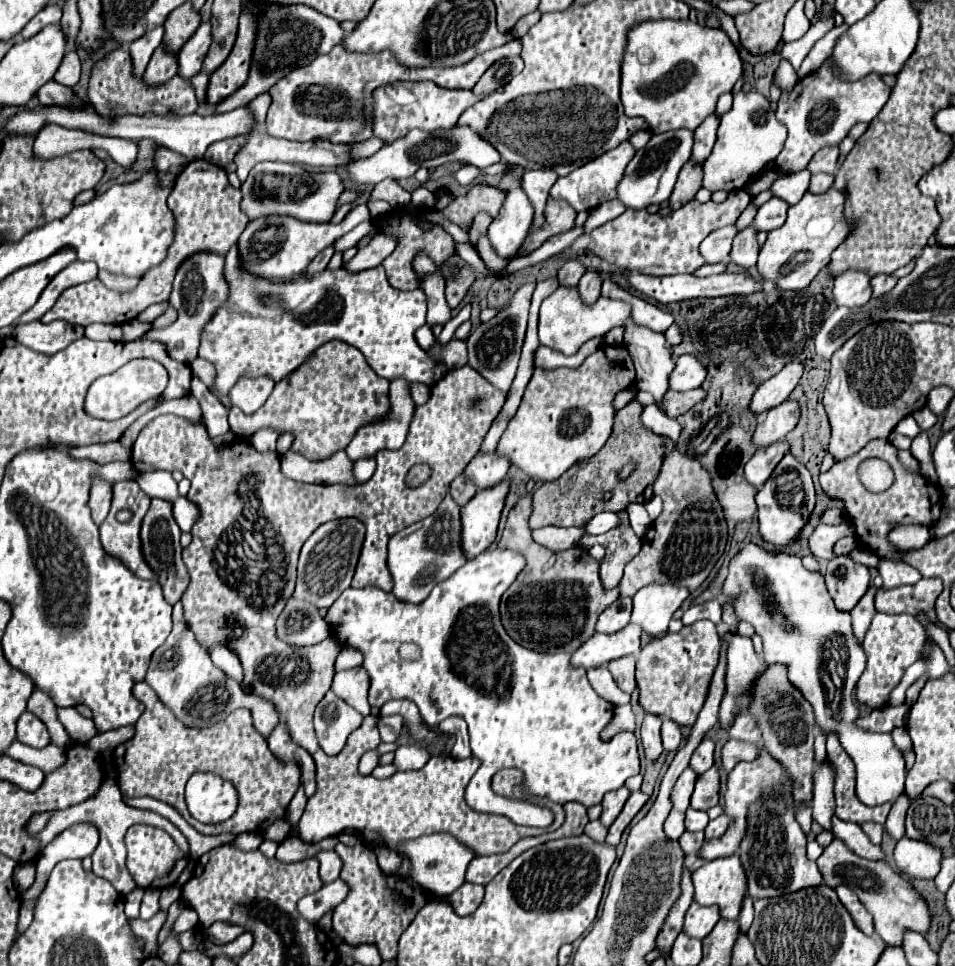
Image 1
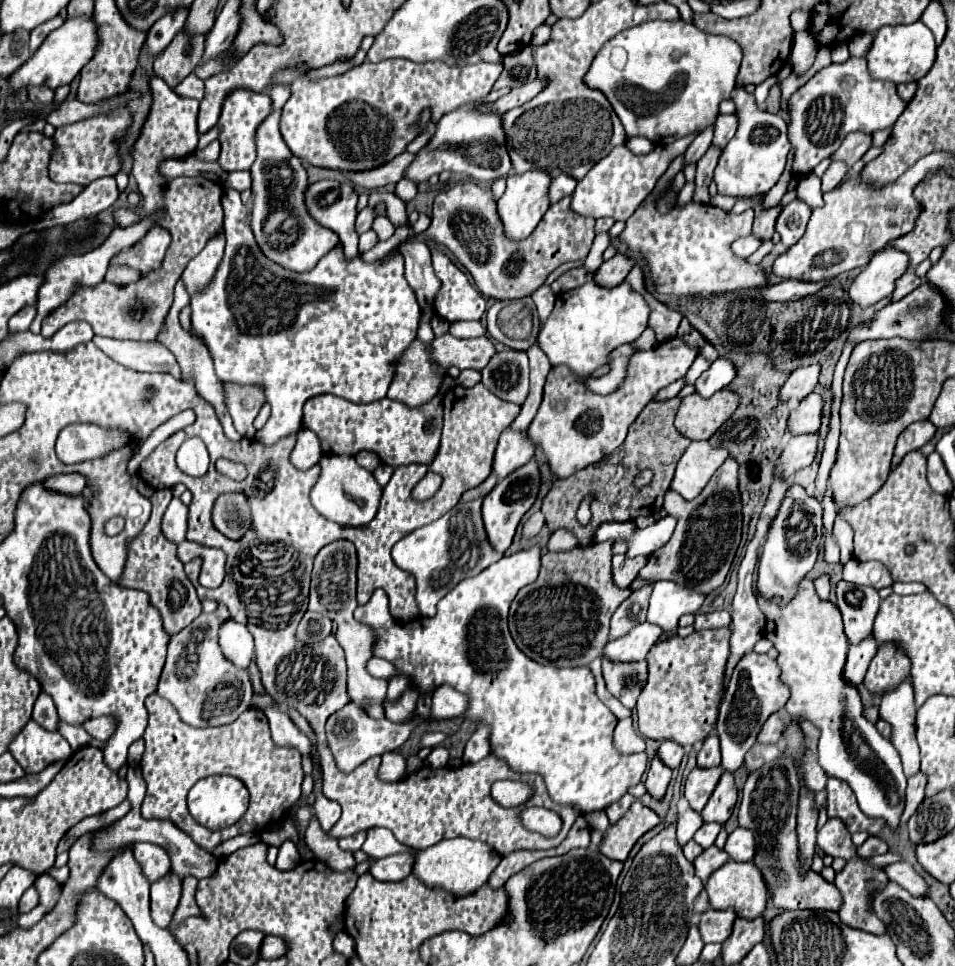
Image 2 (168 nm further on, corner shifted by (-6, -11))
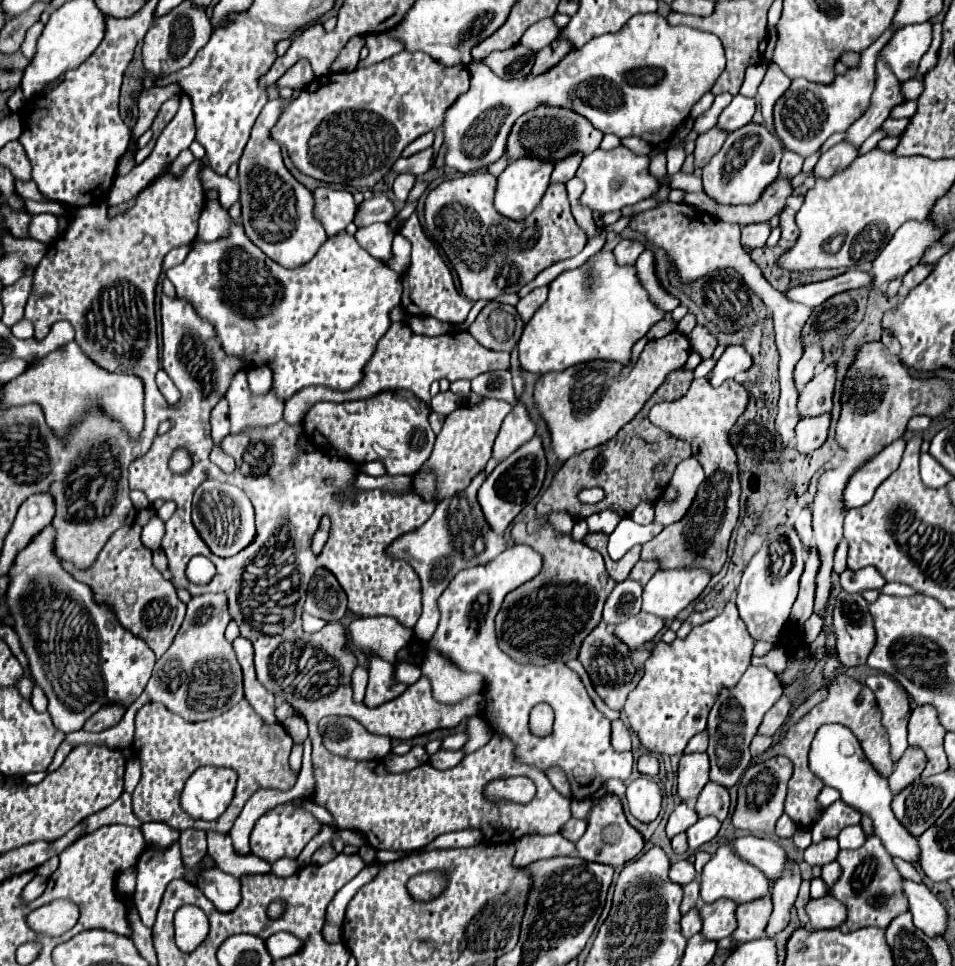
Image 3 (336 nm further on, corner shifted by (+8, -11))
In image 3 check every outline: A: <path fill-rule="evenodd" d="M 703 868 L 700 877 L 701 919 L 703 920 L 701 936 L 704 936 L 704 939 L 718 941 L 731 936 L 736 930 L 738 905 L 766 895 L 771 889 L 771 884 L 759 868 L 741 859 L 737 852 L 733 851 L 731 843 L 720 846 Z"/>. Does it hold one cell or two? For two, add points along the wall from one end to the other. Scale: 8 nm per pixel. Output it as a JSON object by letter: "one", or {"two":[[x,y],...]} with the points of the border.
{"A":{"two":[[702,903],[710,903],[718,898],[725,897],[738,904]]}}

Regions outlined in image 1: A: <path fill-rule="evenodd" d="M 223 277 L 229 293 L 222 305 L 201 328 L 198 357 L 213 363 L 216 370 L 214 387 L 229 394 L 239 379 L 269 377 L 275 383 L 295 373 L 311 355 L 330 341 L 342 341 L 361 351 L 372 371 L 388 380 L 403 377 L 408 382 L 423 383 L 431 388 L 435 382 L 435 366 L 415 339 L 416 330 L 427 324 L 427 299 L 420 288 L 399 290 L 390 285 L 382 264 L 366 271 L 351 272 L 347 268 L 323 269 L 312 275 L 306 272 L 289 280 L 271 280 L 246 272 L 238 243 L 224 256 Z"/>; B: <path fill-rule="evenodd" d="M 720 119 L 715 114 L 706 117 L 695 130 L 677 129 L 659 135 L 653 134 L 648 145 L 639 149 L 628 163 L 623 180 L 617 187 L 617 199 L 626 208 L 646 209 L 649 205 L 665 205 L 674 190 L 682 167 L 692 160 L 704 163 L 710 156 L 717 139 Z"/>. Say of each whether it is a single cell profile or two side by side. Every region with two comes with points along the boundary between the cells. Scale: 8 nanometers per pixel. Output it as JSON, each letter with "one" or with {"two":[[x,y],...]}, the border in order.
{"A":"one","B":{"two":[[694,130],[692,145],[691,159]]}}

